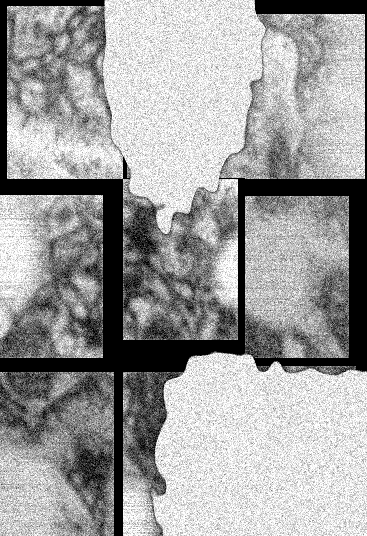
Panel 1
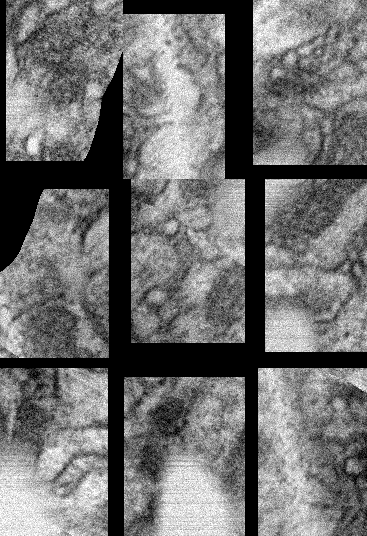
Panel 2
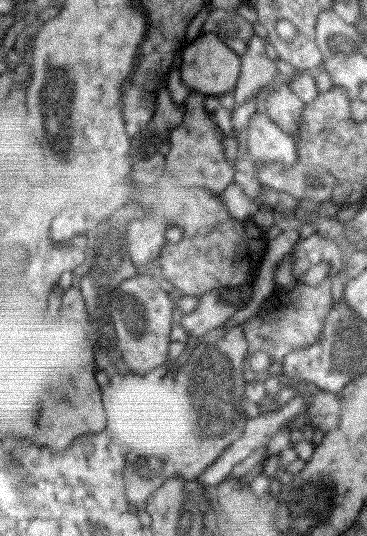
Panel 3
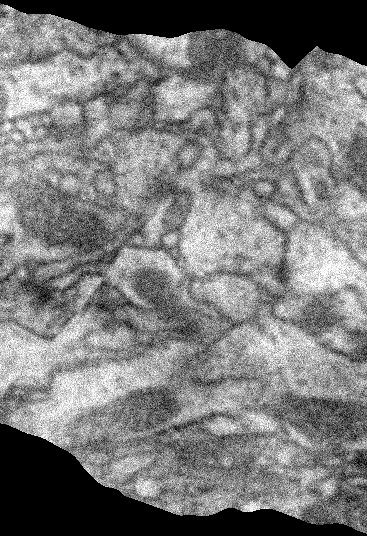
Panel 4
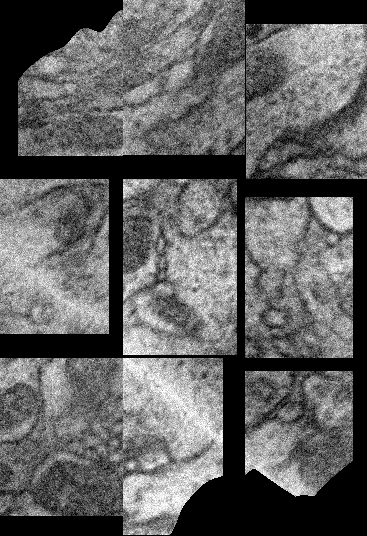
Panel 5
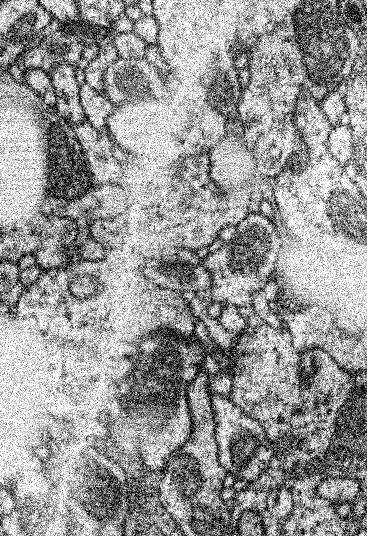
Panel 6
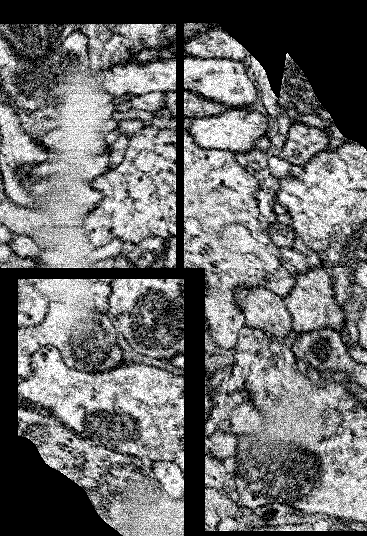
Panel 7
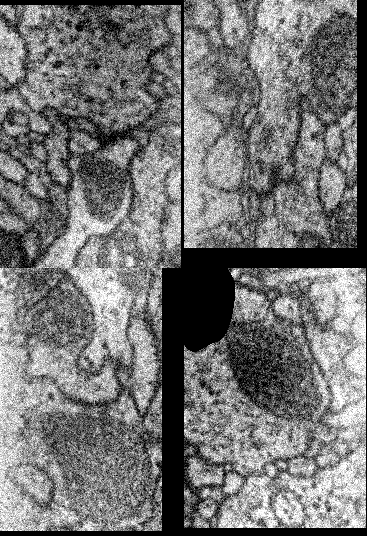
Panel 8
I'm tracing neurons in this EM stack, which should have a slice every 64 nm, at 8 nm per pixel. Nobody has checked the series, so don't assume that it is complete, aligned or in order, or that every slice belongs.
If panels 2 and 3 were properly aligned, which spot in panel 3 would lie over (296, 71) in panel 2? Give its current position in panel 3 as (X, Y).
(293, 444)

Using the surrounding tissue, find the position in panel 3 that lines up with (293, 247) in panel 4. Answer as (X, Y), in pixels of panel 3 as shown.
(204, 180)

